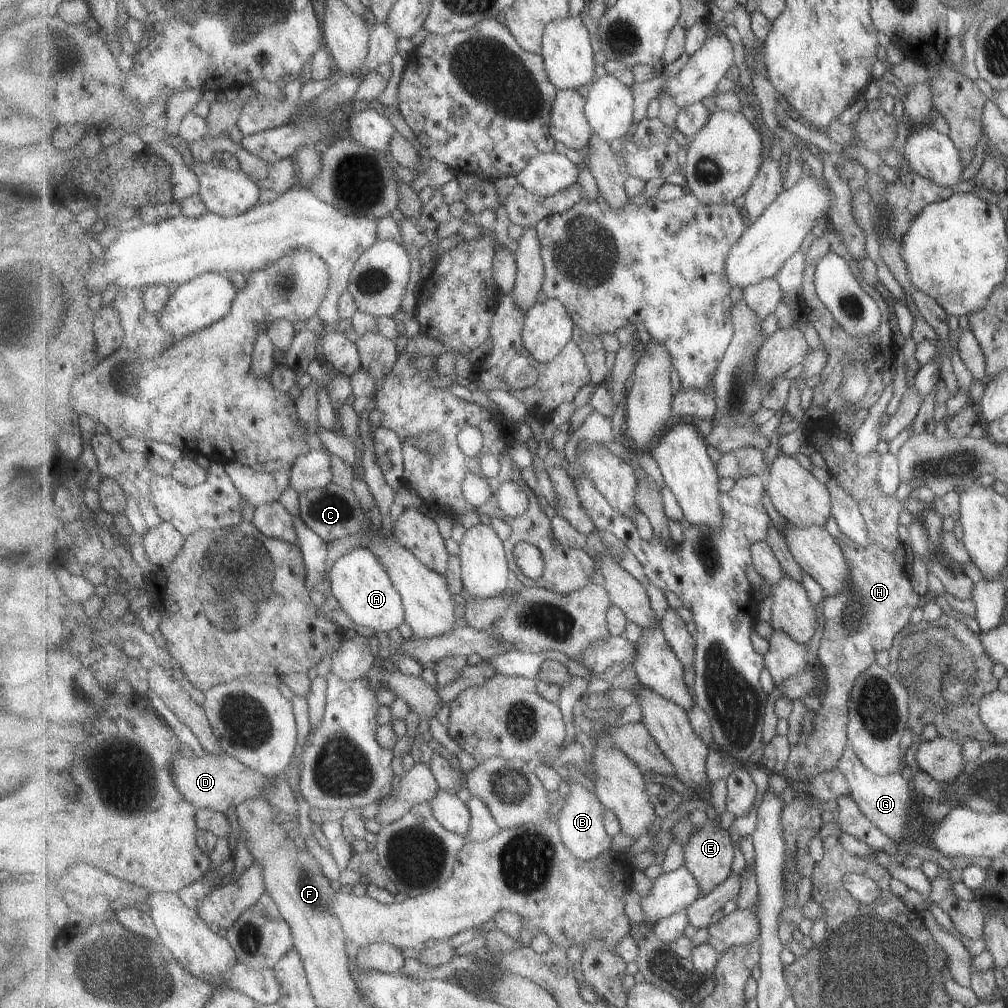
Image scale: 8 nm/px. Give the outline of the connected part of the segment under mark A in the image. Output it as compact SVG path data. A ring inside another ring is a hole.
M368 546L339 557L332 564L327 580L327 587L338 601L339 608L349 614L355 624L376 632L391 632L405 622L404 599L397 592L385 565Z

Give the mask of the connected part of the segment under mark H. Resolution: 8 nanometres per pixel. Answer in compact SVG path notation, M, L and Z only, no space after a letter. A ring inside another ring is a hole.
M830 446L823 448L820 452L829 466L830 475L835 476L841 486L844 486L845 490L853 495L853 498L859 500L861 512L868 527L869 542L867 542L867 546L861 546L842 534L839 539L845 558L848 559L849 568L851 568L851 580L853 582L851 582L851 586L847 586L847 590L843 590L835 596L825 597L822 602L825 625L820 649L814 661L821 674L826 677L826 684L819 695L822 702L820 709L816 712L809 711L802 720L800 739L796 746L792 746L792 752L784 772L789 776L792 786L796 788L802 788L805 780L809 780L811 776L817 776L825 770L831 770L831 768L838 766L849 746L847 726L850 716L850 700L858 678L865 670L869 669L869 666L875 663L875 656L879 652L892 649L895 638L909 626L911 614L913 614L913 610L919 607L919 602L921 602L919 600L921 596L915 592L909 576L895 562L895 550L899 548L899 544L903 541L902 538L899 538L899 516L901 516L901 512L907 510L912 516L921 516L927 510L927 504L919 501L914 496L907 498L907 500L897 500L894 495L887 496L879 490L877 472L879 471L879 460L882 456L879 452L875 451L867 454L867 456L861 456L852 449L847 456L841 456L841 454L835 454Z

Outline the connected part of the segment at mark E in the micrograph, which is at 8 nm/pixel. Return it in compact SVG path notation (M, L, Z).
M710 823L699 826L683 848L684 865L696 876L706 895L732 876L736 842L730 832Z

